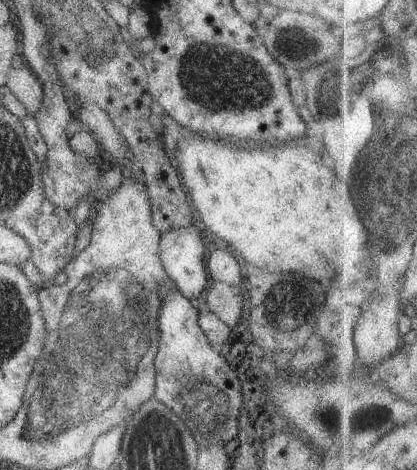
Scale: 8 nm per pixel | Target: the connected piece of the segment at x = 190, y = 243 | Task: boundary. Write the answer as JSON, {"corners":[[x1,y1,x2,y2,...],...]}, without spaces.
{"corners":[[179,228,160,234,159,257,167,277,183,297,202,301,209,279,198,232]]}

